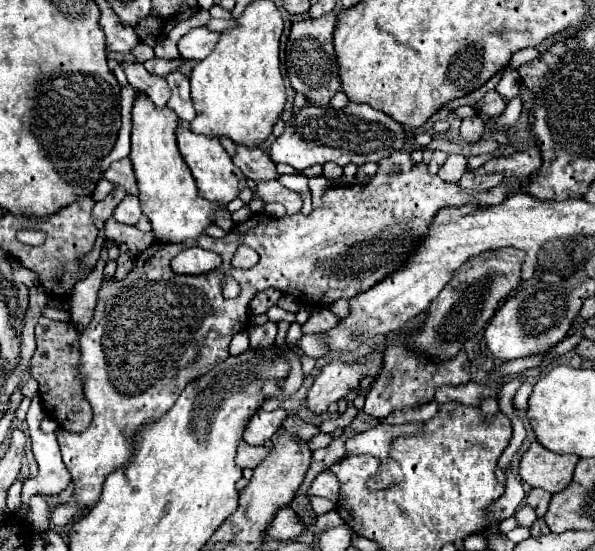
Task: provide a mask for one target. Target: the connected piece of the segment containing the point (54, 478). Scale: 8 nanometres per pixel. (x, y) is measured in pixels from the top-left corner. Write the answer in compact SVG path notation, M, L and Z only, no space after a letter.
M34 396L32 398L32 404L28 408L28 414L26 414L26 424L28 424L28 432L30 432L30 442L32 442L32 452L34 452L34 458L38 462L38 468L40 468L40 474L38 478L30 478L24 482L22 486L22 506L20 510L16 510L16 518L26 518L28 514L28 508L30 508L30 496L34 494L44 494L44 496L58 496L64 488L68 488L68 484L72 482L70 478L70 472L68 468L64 466L62 462L62 454L60 454L60 448L58 448L58 442L56 442L56 432L42 432L40 430L40 422L44 418L44 408L40 404L40 398Z

